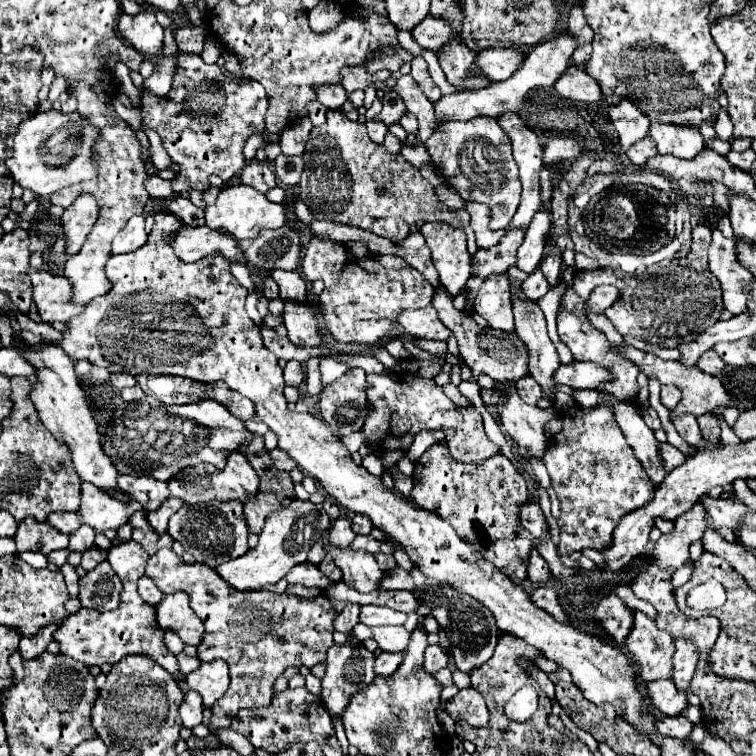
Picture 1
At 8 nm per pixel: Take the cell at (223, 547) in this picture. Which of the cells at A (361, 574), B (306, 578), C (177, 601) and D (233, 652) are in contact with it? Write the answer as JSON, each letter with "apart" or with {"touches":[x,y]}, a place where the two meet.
{"A":"apart","B":"apart","C":"apart","D":{"touches":[205,564]}}

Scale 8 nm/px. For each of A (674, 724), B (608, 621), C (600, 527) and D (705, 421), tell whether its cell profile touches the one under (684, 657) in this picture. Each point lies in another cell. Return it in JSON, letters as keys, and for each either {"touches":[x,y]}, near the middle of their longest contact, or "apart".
{"A":"apart","B":"apart","C":"apart","D":"apart"}

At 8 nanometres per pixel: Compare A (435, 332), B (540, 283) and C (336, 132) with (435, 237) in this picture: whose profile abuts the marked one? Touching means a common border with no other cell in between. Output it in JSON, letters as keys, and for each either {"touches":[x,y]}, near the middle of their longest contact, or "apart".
{"A":"apart","B":"apart","C":{"touches":[442,221]}}

